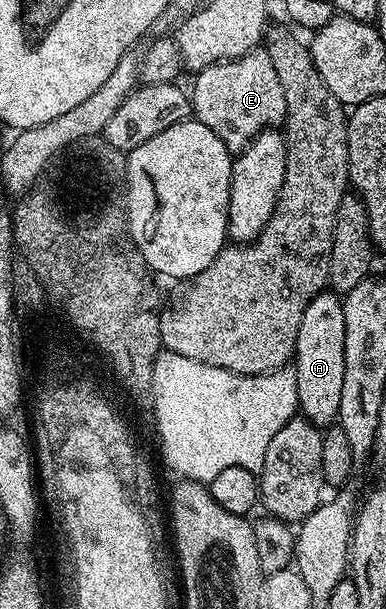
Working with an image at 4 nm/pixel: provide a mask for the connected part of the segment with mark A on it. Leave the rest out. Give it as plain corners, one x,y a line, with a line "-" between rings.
333,291
317,293
312,303
304,307
292,368
296,377
297,412
319,427
335,424
340,394
344,391
344,307
339,294

